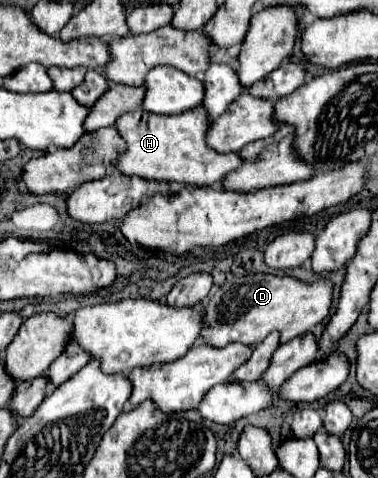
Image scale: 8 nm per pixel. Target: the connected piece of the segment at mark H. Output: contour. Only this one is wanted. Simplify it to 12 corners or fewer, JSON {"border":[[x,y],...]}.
{"border":[[204,106],[174,116],[130,110],[112,170],[212,186],[242,160],[204,140]]}

